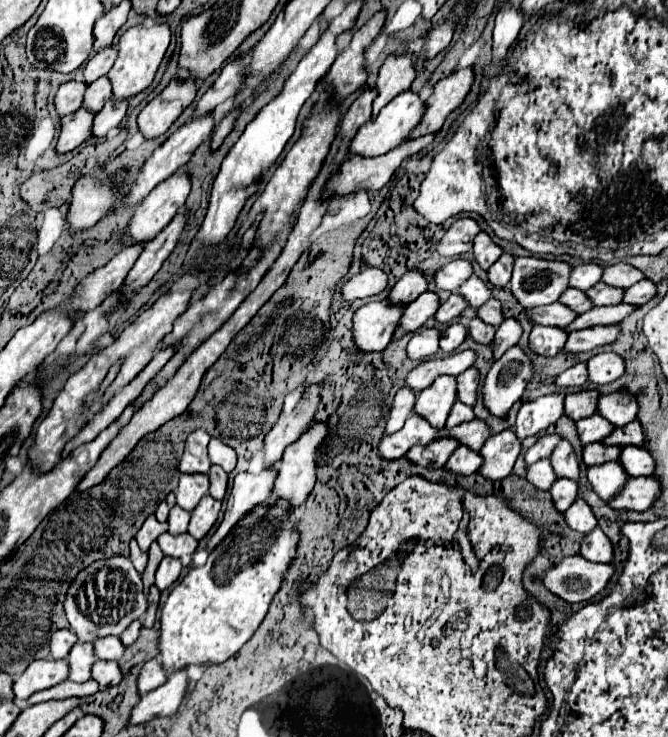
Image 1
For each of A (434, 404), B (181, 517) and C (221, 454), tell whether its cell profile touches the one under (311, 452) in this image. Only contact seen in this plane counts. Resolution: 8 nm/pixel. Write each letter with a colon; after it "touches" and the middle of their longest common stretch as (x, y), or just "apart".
A: apart
B: apart
C: apart

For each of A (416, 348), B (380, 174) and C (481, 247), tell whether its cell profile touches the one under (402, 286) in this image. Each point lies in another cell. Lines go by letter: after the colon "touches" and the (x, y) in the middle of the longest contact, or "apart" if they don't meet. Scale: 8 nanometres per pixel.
A: apart
B: apart
C: apart

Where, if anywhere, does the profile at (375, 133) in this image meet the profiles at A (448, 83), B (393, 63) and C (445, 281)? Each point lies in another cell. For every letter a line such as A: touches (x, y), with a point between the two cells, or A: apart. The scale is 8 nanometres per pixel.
A: touches (418, 122)
B: touches (390, 101)
C: apart

